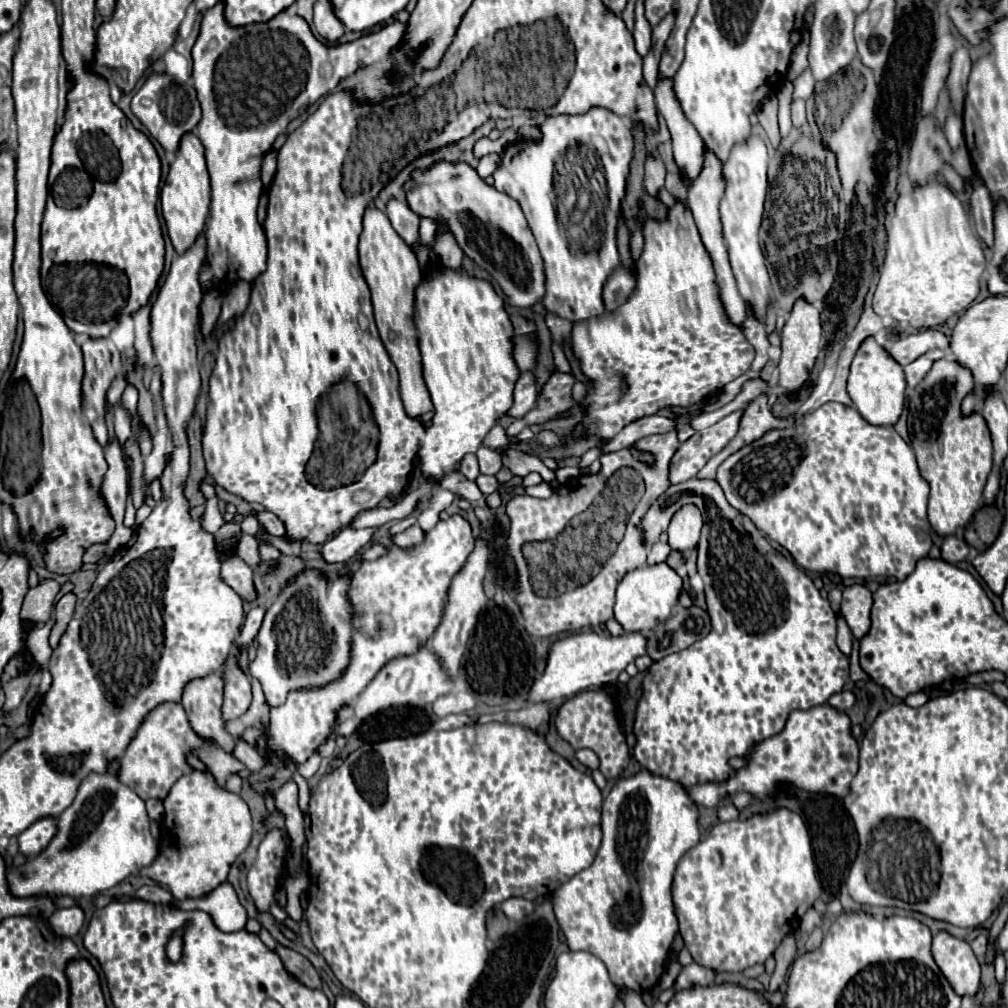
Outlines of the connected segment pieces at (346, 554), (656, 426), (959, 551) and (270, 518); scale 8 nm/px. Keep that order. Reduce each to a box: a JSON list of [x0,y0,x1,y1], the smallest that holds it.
[[321,527,375,561],[603,415,675,453],[941,537,969,563],[251,511,285,537]]

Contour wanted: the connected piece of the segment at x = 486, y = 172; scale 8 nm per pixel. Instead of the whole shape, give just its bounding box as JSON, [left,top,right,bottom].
[477,153,499,179]

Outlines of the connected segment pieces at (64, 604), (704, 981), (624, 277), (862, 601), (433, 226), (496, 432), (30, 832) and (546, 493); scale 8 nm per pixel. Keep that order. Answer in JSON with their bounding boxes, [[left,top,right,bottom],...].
[[49,593,77,649],[659,963,715,1003],[603,269,635,311],[841,585,873,639],[419,218,438,245],[483,425,511,451],[17,817,57,857],[525,481,553,499]]

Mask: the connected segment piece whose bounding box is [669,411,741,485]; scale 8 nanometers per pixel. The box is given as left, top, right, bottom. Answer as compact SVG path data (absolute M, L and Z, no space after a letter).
M735 411L723 417L719 423L703 431L697 431L693 437L681 443L681 447L675 451L675 457L671 459L671 483L677 485L687 479L693 479L699 473L699 469L735 437L739 419L741 411Z

